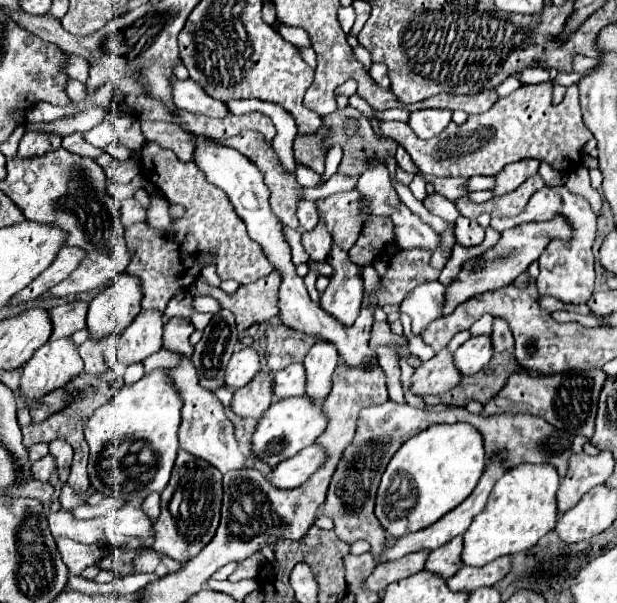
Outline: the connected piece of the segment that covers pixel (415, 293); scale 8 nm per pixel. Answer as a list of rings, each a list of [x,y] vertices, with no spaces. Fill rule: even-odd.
[[[439,281],[425,283],[415,287],[401,303],[401,311],[407,313],[413,321],[413,333],[421,335],[421,331],[441,317],[441,301],[445,295],[445,285]]]

